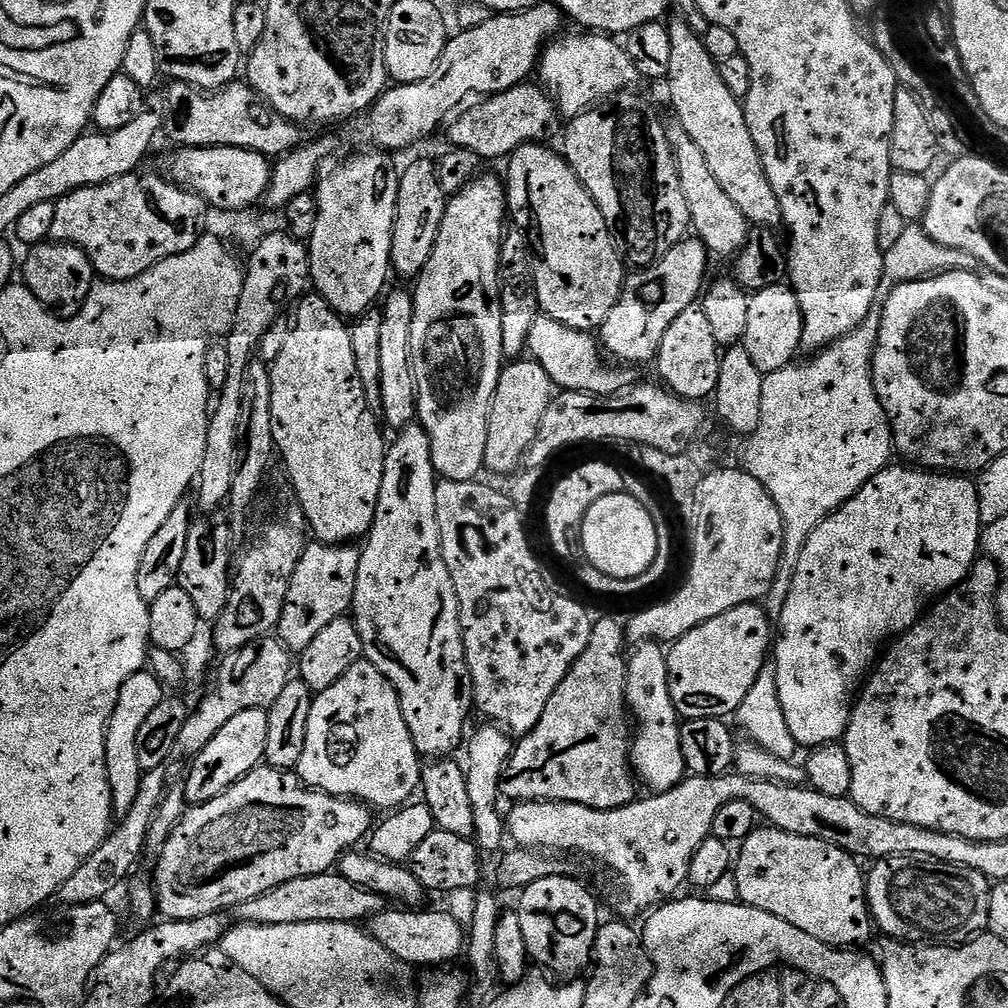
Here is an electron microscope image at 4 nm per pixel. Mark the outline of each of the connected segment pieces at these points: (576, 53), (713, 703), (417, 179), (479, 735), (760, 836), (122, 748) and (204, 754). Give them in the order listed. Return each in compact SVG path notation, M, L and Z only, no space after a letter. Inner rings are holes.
M608 34L580 35L584 36L561 35L553 39L538 61L539 83L555 100L564 118L580 116L587 108L595 108L597 104L631 89L636 86L632 84L641 83L642 80L623 43L615 44L612 41L615 39Z
M759 603L743 604L742 606L734 606L734 610L726 610L726 614L718 614L718 618L710 618L702 626L698 626L694 630L690 630L690 634L686 634L682 639L675 641L667 649L668 654L668 677L670 678L670 698L676 707L676 713L684 720L697 720L698 718L706 718L714 716L717 718L731 717L742 706L742 698L746 698L746 694L750 694L750 686L754 686L754 682L758 682L760 671L766 667L767 658L770 656L770 649L774 644L774 624L770 621L769 613L765 611Z
M416 160L408 164L400 172L400 185L398 186L398 202L394 214L394 230L392 231L392 266L391 271L396 272L404 280L415 281L420 271L430 262L430 254L434 254L434 242L438 238L438 226L442 226L442 218L446 214L449 197L442 190L442 182L436 173L437 165L428 160Z
M488 722L485 728L476 732L476 737L469 739L466 744L468 748L468 760L466 759L466 771L468 773L468 785L470 786L470 807L474 810L474 830L476 835L474 843L481 853L499 853L506 844L506 820L500 816L500 779L504 773L506 762L512 756L514 740L503 728Z
M758 826L739 845L734 860L734 873L737 880L739 903L749 904L763 912L798 926L802 934L818 938L818 942L830 944L845 950L864 946L874 933L874 921L868 910L868 889L865 869L860 869L861 861L846 850L818 838L806 838L798 834L783 832L781 828Z
M151 670L130 674L122 690L118 690L118 706L114 706L114 714L110 714L106 730L106 774L108 788L112 791L112 811L117 817L123 818L134 806L134 798L138 798L145 774L144 767L138 762L138 730L142 730L146 717L154 711L158 702L164 700L165 695L165 685L160 683Z
M263 708L258 710L242 710L235 718L230 718L222 730L191 761L192 769L188 772L188 778L182 782L184 798L189 805L205 804L218 794L222 794L230 786L234 786L246 774L261 767L266 750L266 730L268 729L268 714Z

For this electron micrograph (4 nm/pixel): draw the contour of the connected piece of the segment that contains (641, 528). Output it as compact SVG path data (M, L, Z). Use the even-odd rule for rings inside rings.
M623 491L598 498L598 502L590 506L582 522L580 547L584 549L585 560L589 560L598 572L616 579L638 578L654 562L659 537L660 530L654 526L647 504Z

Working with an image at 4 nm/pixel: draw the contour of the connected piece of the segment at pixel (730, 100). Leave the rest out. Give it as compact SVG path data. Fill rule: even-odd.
M676 18L676 21L671 21L668 24L668 33L670 34L670 70L666 77L666 85L668 84L668 96L672 99L672 108L676 111L674 116L675 123L682 126L682 130L686 130L686 134L690 134L690 138L694 138L694 143L702 149L702 155L706 158L706 166L710 166L710 171L714 173L714 178L718 178L718 186L722 186L722 190L726 190L726 195L734 201L734 206L738 206L738 210L742 210L742 214L748 219L749 225L764 225L768 228L775 229L781 223L780 219L780 203L778 202L778 194L774 194L774 190L770 186L770 178L766 178L766 170L762 166L762 158L758 154L758 146L754 142L754 138L750 138L750 126L746 126L746 114L744 113L744 106L742 100L735 97L730 92L726 83L722 80L722 74L719 73L720 65L714 57L707 52L704 45L704 37L701 33L695 32L687 20L683 18Z

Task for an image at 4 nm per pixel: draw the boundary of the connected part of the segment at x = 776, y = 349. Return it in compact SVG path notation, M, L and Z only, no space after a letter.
M783 282L753 291L748 301L750 302L750 319L746 322L746 334L742 346L746 354L750 354L750 359L754 361L754 366L758 366L760 372L767 374L774 370L782 370L787 364L793 363L797 359L796 352L801 351L804 323L802 322L802 306L798 306L796 291Z

